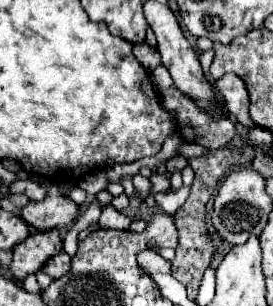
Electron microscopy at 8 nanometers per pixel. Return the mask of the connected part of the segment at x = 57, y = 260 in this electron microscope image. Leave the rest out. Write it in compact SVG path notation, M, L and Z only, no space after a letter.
M60 251L52 257L52 261L48 261L48 265L44 265L44 271L54 279L66 275L70 271L70 255L66 251Z

